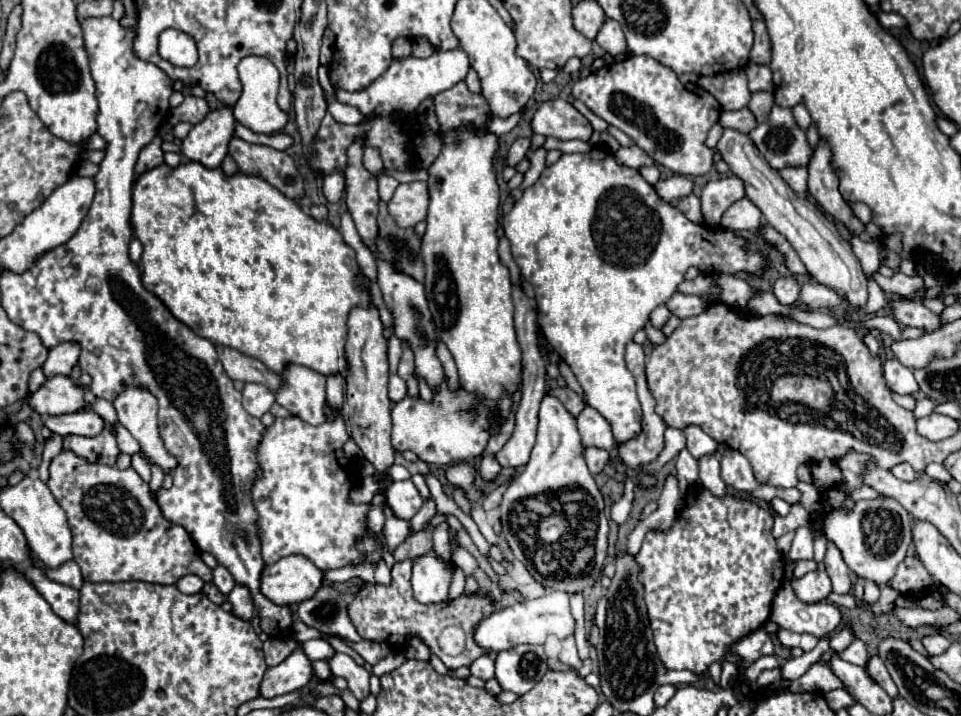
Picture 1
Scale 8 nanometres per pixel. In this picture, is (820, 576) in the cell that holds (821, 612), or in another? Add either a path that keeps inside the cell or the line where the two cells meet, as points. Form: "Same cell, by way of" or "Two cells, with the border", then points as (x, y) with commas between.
Two cells, with the border (787, 579), (789, 586), (800, 601), (804, 603), (819, 603), (820, 601), (827, 600)

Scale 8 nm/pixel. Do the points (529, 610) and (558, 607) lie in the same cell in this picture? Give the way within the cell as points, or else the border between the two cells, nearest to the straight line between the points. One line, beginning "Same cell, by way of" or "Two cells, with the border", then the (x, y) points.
Same cell, by way of (544, 608)

